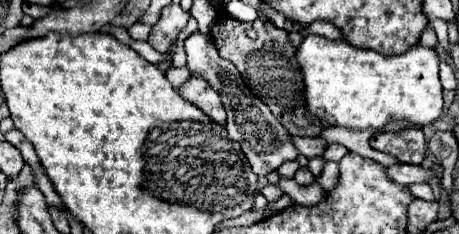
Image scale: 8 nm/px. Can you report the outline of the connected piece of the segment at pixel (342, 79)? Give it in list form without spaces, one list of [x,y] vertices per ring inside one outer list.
[[[308,34],[298,46],[296,60],[304,74],[308,110],[332,126],[382,128],[390,120],[410,120],[418,126],[432,124],[442,114],[442,86],[434,48],[414,44],[404,54],[386,56],[362,50],[346,40],[328,40]]]

